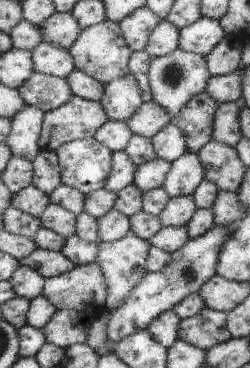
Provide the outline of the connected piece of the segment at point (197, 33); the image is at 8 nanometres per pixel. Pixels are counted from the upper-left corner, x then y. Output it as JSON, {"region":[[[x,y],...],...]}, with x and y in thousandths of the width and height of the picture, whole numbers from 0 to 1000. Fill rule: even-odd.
{"region":[[[812,43],[776,68],[724,82],[724,128],[828,155],[904,103],[904,95],[908,82],[888,57]]]}

